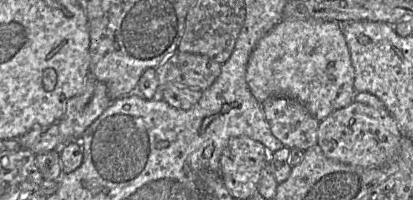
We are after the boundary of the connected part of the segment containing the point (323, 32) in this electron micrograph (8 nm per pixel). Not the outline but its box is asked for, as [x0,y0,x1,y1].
[246,20,355,121]

